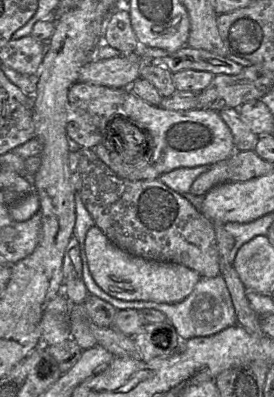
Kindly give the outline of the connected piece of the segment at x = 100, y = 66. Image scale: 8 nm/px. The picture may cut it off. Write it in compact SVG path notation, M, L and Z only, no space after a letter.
M120 55L105 60L89 60L81 68L78 82L111 88L130 88L140 78L141 60Z

